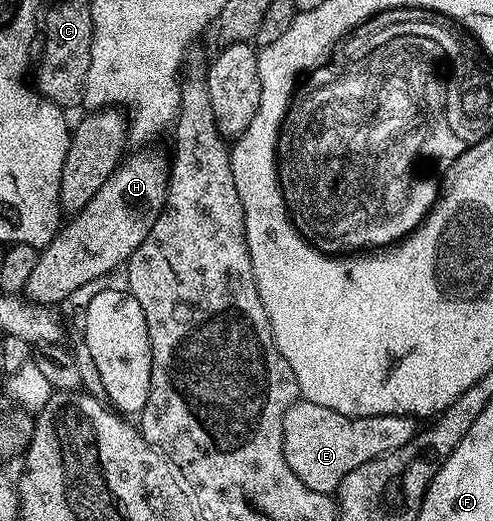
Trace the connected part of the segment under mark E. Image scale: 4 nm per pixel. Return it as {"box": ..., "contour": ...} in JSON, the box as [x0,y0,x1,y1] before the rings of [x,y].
{"box":[283,398,416,495],"contour":[[[300,398],[285,413],[283,452],[289,469],[297,473],[301,482],[317,493],[331,495],[338,492],[343,478],[353,473],[357,465],[365,465],[385,453],[393,453],[393,449],[401,449],[401,445],[409,445],[416,432],[416,420],[409,415],[342,415],[325,409],[325,405]]]}

